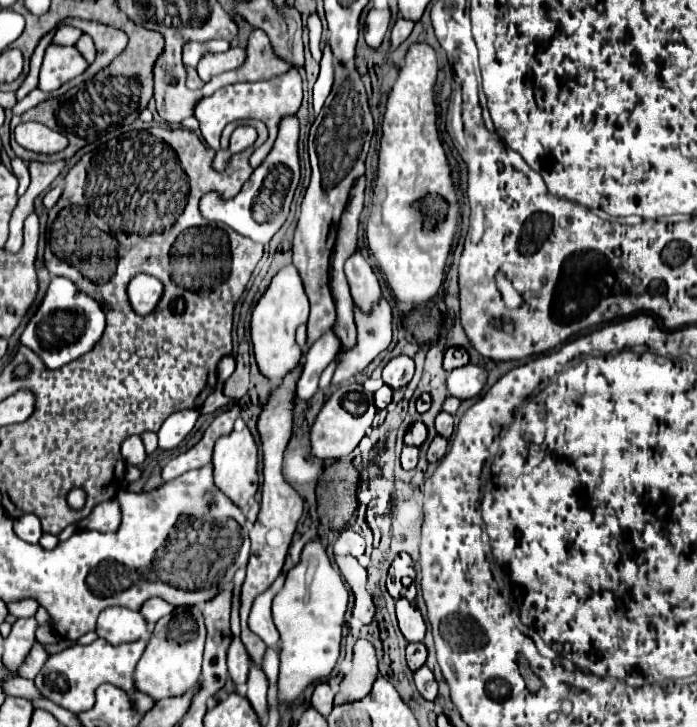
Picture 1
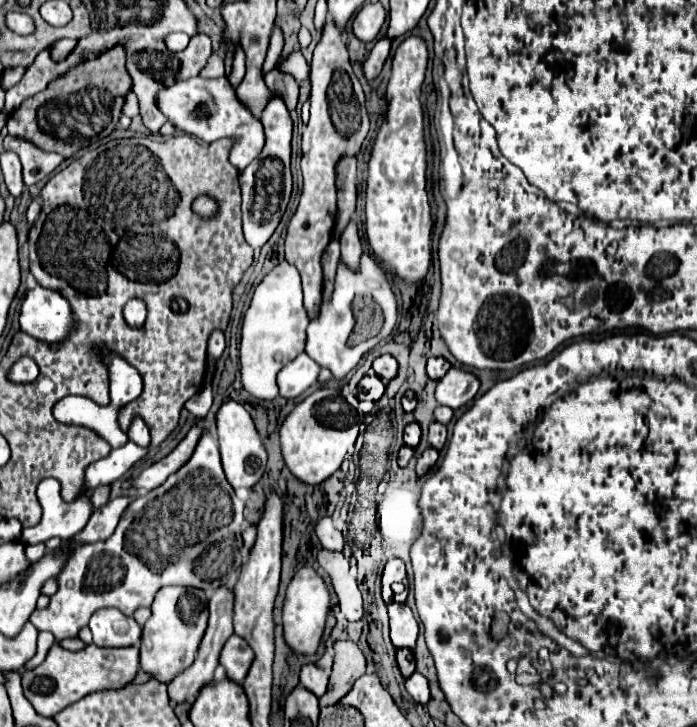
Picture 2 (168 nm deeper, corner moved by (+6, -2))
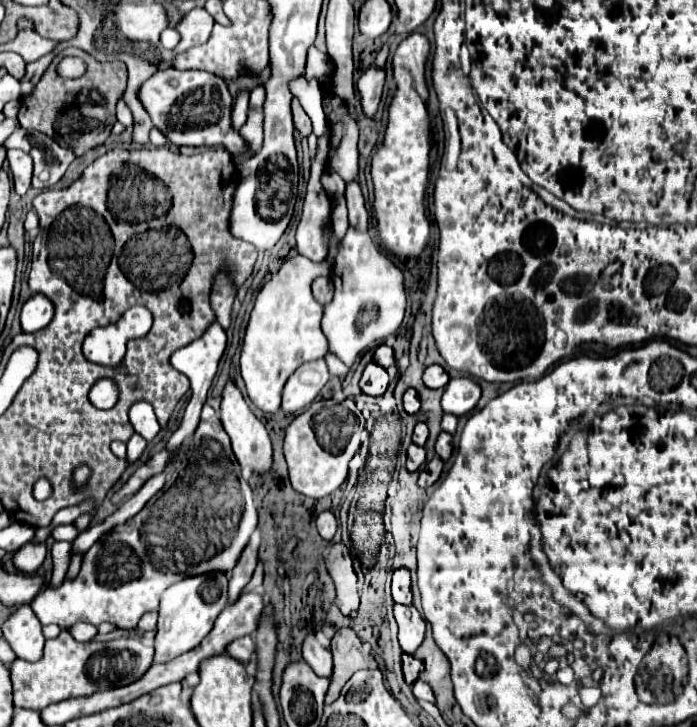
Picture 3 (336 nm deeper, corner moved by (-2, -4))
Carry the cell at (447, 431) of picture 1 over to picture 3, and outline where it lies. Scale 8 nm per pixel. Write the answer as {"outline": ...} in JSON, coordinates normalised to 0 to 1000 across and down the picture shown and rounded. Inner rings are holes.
{"outline":[[[633,594],[633,597],[630,597],[627,611],[624,611],[624,622],[627,622],[627,627],[630,627],[630,630],[641,633],[641,630],[647,627],[647,619],[650,619],[647,608],[650,608],[647,597],[641,597],[641,594]]]}

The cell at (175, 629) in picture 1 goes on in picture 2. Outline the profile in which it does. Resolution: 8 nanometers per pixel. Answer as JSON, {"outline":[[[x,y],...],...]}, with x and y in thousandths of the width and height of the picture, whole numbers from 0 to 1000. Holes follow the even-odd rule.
{"outline":[[[240,806],[231,809],[217,834],[220,847],[205,861],[202,875],[202,922],[217,924],[225,938],[242,941],[251,930],[265,924],[283,900],[283,891],[291,880],[291,869],[297,864],[297,814],[280,809],[257,809]]]}

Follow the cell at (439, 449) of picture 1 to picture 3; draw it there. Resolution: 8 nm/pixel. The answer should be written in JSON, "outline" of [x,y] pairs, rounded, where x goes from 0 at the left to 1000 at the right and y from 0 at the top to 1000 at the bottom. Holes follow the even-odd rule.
{"outline":[[[624,627],[618,635],[613,635],[610,638],[610,644],[604,646],[604,652],[601,652],[601,669],[604,671],[615,671],[615,669],[621,669],[627,660],[630,660],[630,655],[633,655],[633,646],[636,646],[636,633],[630,630],[630,627]]]}

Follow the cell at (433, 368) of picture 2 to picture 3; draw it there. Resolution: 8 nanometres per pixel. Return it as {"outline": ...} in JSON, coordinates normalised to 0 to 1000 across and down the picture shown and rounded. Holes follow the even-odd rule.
{"outline":[[[621,501],[621,503],[610,506],[607,528],[610,528],[613,534],[636,534],[641,525],[644,525],[644,517],[641,517],[641,512],[638,512],[633,503]]]}

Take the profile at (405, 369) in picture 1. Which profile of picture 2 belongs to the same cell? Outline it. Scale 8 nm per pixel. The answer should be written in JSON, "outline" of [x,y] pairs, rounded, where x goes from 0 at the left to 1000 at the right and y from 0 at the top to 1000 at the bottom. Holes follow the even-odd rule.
{"outline":[[[549,487],[549,490],[544,490],[544,492],[535,498],[535,509],[538,509],[538,514],[541,514],[547,523],[561,525],[561,523],[570,517],[570,512],[572,512],[572,498],[570,498],[564,490]]]}

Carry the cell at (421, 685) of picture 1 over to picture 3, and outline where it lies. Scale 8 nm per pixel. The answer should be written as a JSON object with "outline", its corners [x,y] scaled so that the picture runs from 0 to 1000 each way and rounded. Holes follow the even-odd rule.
{"outline":[[[598,935],[598,938],[593,941],[593,955],[595,955],[595,960],[613,963],[613,966],[624,966],[624,957],[621,957],[618,944],[610,941],[610,938],[604,938],[604,935]]]}

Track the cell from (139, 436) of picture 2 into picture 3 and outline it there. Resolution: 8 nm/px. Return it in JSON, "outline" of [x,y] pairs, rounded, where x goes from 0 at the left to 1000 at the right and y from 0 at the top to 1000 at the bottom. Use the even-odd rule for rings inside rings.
{"outline":[[[199,550],[188,558],[185,564],[185,578],[194,589],[197,597],[202,597],[211,608],[220,605],[225,600],[225,594],[231,591],[225,575],[222,575],[222,567],[220,567],[220,558],[208,550]]]}

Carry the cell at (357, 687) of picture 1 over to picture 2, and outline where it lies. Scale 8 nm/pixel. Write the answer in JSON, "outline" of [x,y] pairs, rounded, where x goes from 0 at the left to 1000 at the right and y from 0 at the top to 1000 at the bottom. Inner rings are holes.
{"outline":[[[504,880],[481,883],[478,891],[481,891],[481,913],[472,933],[472,946],[466,957],[458,960],[461,971],[484,968],[504,949],[504,941],[509,941],[509,935],[524,927],[524,902],[509,883]]]}

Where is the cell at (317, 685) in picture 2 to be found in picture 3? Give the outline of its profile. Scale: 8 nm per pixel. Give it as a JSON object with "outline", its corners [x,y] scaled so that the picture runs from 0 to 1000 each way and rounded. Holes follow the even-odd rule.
{"outline":[[[443,869],[438,883],[435,883],[435,905],[438,911],[452,922],[458,930],[475,930],[478,911],[475,911],[475,897],[469,889],[463,889],[455,878],[452,869]]]}

